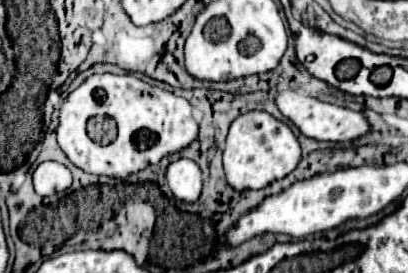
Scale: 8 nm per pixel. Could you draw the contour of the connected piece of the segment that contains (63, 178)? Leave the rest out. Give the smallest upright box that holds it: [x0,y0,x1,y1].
[34,160,72,196]

